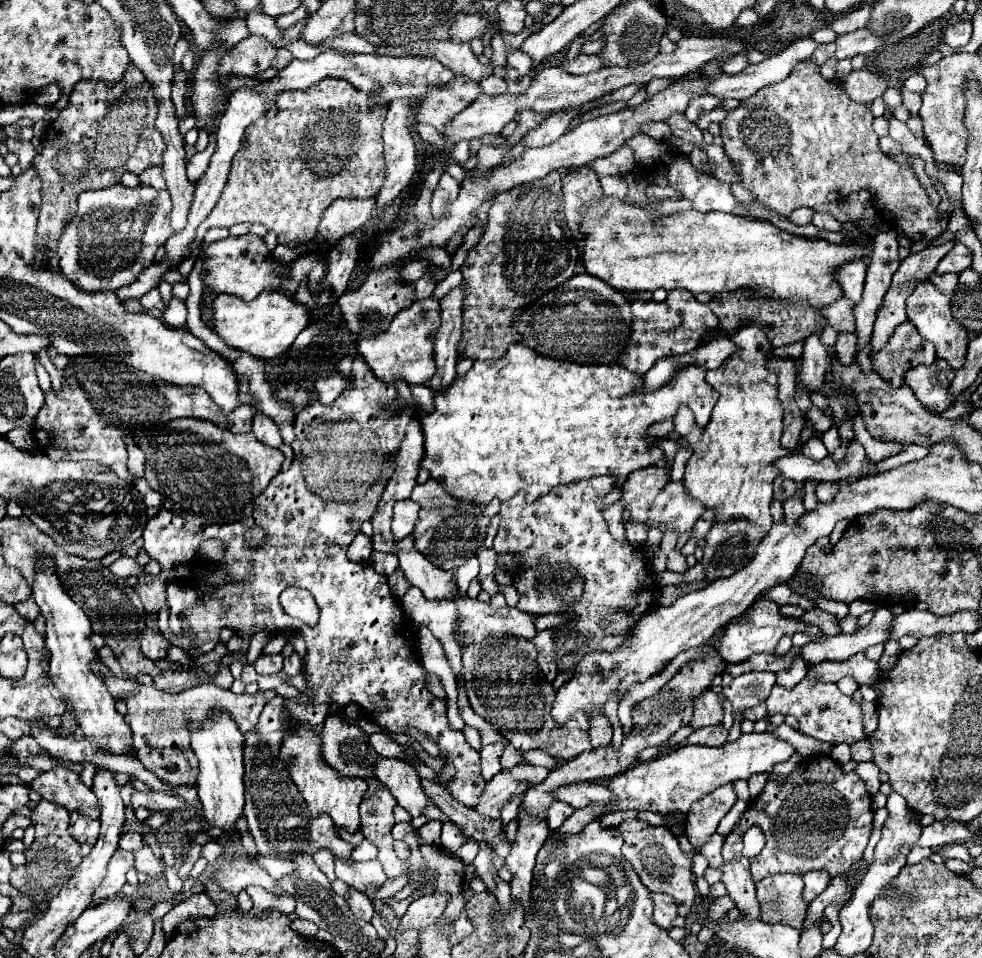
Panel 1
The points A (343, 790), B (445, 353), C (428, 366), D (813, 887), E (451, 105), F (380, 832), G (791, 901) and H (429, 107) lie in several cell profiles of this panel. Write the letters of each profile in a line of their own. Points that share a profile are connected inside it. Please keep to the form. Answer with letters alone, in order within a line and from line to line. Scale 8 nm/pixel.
A
B
C
D
E H
F
G

